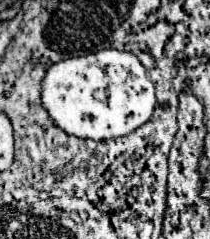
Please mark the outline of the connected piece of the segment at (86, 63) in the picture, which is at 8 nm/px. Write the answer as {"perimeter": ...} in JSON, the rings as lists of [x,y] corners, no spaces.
{"perimeter":[[[100,50],[52,64],[42,80],[42,106],[50,120],[70,136],[110,140],[134,132],[154,112],[154,84],[142,62],[122,50]]]}

